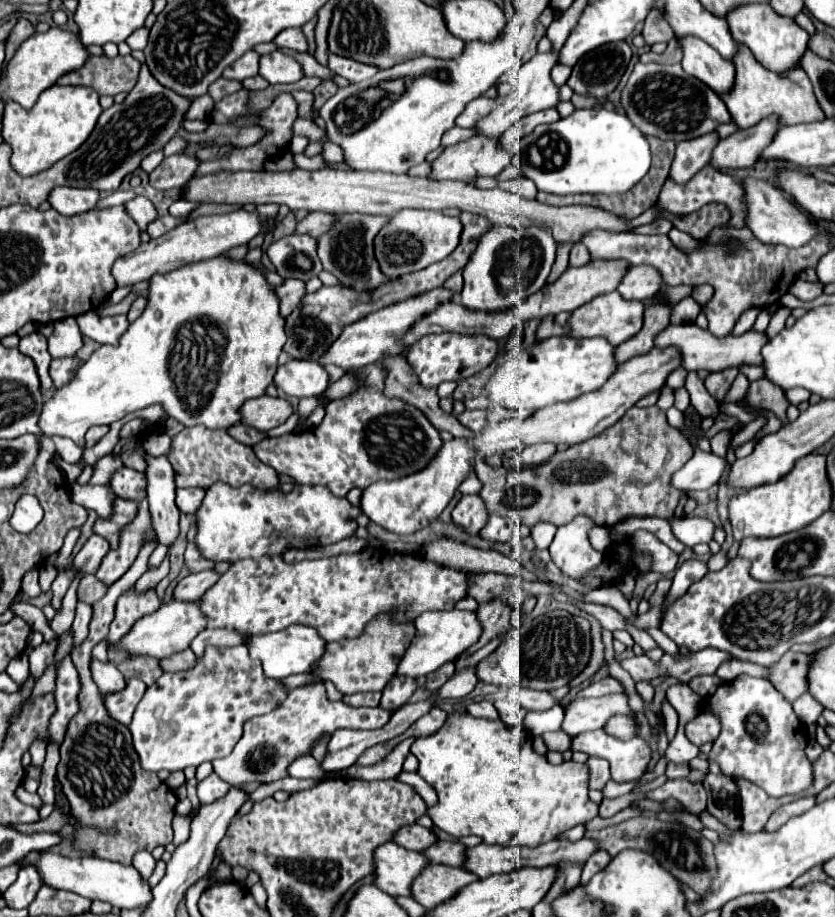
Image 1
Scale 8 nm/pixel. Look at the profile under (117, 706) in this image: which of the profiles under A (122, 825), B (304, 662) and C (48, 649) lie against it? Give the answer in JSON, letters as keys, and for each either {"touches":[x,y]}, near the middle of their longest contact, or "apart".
{"A":{"touches":[109,713]},"B":"apart","C":"apart"}

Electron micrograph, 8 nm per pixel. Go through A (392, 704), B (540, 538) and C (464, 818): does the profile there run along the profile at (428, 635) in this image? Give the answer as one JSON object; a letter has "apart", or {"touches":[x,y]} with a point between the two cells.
{"A":{"touches":[405,678]},"B":"apart","C":"apart"}

